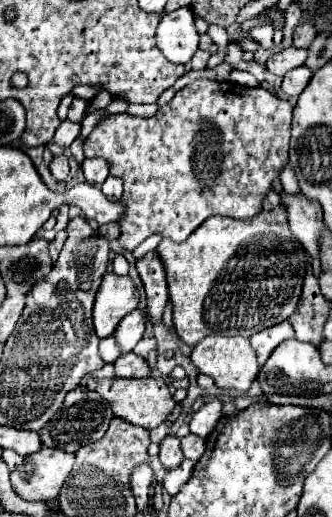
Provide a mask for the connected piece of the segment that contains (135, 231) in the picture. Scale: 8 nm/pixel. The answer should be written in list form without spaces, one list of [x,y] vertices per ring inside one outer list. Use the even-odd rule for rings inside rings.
[[[209,79],[193,81],[187,87],[183,87],[181,91],[177,91],[175,97],[167,103],[167,109],[161,109],[155,117],[131,117],[127,113],[105,117],[85,139],[85,157],[105,157],[111,165],[111,175],[123,179],[124,191],[121,198],[125,203],[125,215],[119,221],[119,227],[121,227],[121,237],[117,239],[119,245],[123,249],[131,251],[151,235],[159,235],[163,239],[167,237],[167,239],[173,239],[173,241],[185,241],[211,215],[225,215],[225,217],[233,217],[233,219],[255,217],[255,213],[261,211],[261,203],[263,203],[263,197],[265,197],[267,189],[271,187],[273,179],[279,177],[281,169],[285,167],[285,163],[289,159],[291,119],[293,119],[291,103],[287,99],[275,97],[273,93],[265,91],[263,87],[249,89],[249,87],[241,87],[241,85],[235,85],[235,83],[217,83],[217,81],[209,81]]]

